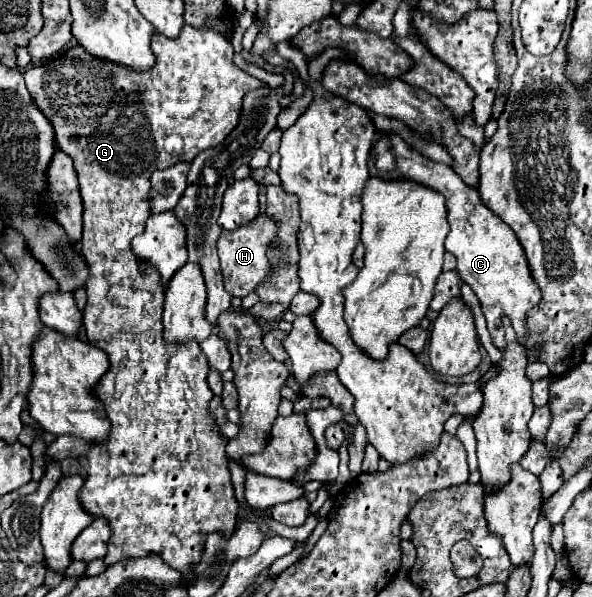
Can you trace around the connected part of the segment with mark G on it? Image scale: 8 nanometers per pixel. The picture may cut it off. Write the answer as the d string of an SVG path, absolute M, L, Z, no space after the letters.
M189 24L183 26L179 38L167 38L163 34L153 34L153 40L151 40L151 50L157 58L157 64L153 66L153 70L149 72L143 72L143 74L137 74L129 68L123 68L123 66L117 66L113 62L105 62L101 58L95 58L91 54L87 54L83 48L79 46L73 46L67 50L67 54L63 54L61 58L53 58L49 62L45 62L45 66L35 66L35 68L29 68L25 72L25 82L27 82L27 90L35 96L41 112L53 122L53 128L55 128L55 140L57 140L57 146L69 154L73 158L73 164L75 164L75 172L77 172L77 178L79 178L79 190L81 190L81 196L83 196L83 238L81 238L81 246L83 246L83 256L85 256L85 262L89 266L89 278L85 282L85 290L87 290L87 306L83 310L83 324L85 324L85 330L87 330L87 340L105 350L107 356L109 356L109 370L107 374L97 382L97 386L93 388L97 394L97 398L103 402L105 406L105 414L111 422L111 430L109 430L109 438L107 442L103 444L93 444L93 442L81 442L81 438L73 438L73 436L59 436L49 448L46 450L46 466L49 462L57 460L61 462L67 457L79 458L83 460L83 466L87 470L87 480L79 492L79 504L83 510L87 510L91 516L95 518L105 518L111 526L111 540L109 540L109 548L107 548L107 556L105 556L105 564L111 566L115 562L119 562L121 558L145 558L145 556L151 556L151 554L159 554L161 560L165 564L169 564L171 568L179 570L185 578L189 574L189 566L195 566L199 560L201 560L201 554L205 550L205 536L211 534L211 532L221 532L223 536L229 538L229 534L235 530L235 522L237 522L237 510L239 510L239 504L233 496L233 486L231 486L231 474L229 474L229 468L227 468L227 456L225 456L225 438L217 434L217 430L213 428L215 422L213 418L209 416L209 400L213 398L213 392L209 390L205 378L209 374L207 366L205 366L205 356L201 354L201 348L197 342L187 342L187 344L169 344L163 340L163 326L161 326L161 310L163 310L163 286L159 282L159 276L153 268L147 270L147 274L141 274L139 272L139 262L131 250L131 240L145 228L145 220L149 218L151 210L149 210L149 178L153 174L153 170L159 170L159 168L169 168L177 162L191 162L199 152L207 150L207 148L213 148L217 144L221 144L229 134L231 130L237 126L239 122L239 114L241 114L241 98L261 86L263 82L253 78L251 74L247 74L245 70L237 68L235 62L233 62L233 46L229 42L229 38L225 38L223 34L211 30L211 28L193 28Z

